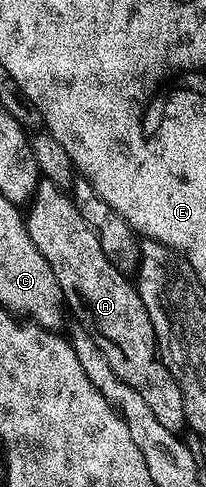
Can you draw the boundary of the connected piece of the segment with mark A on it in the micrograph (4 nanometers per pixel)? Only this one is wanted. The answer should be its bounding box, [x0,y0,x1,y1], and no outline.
[25,180,187,431]

